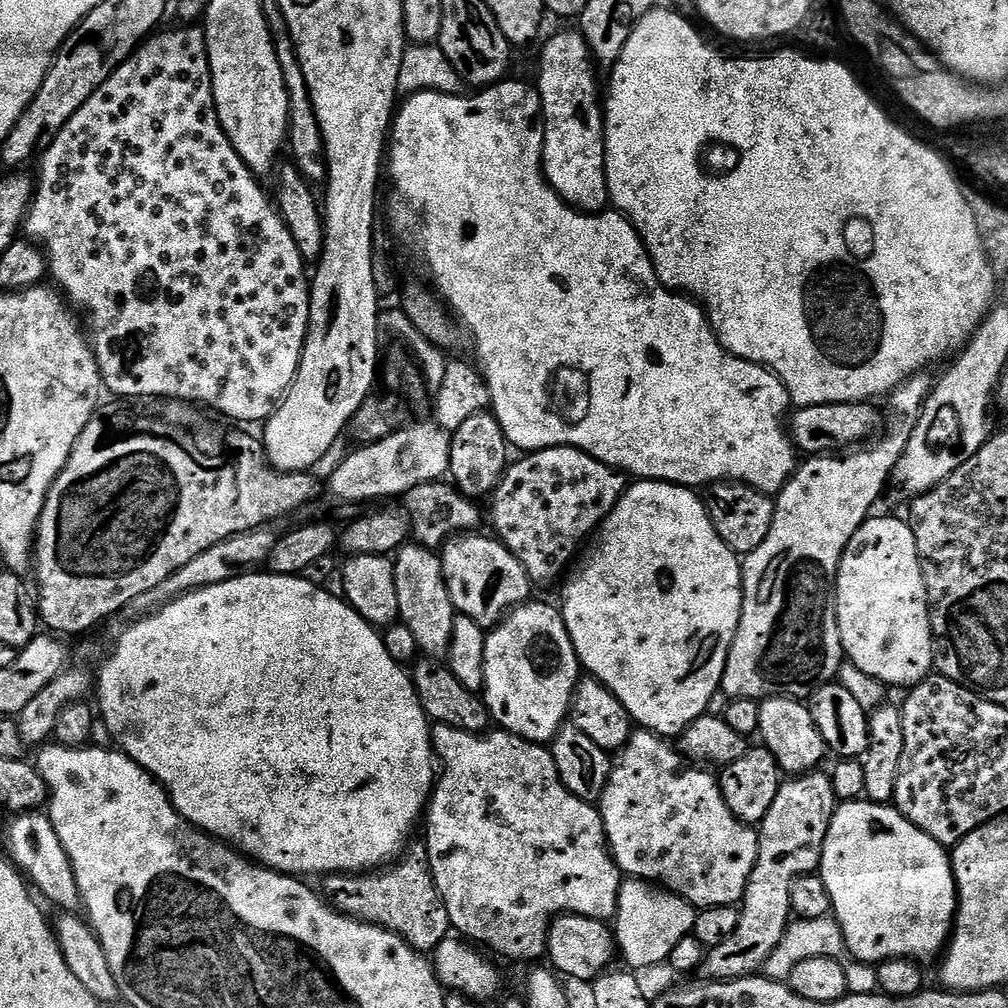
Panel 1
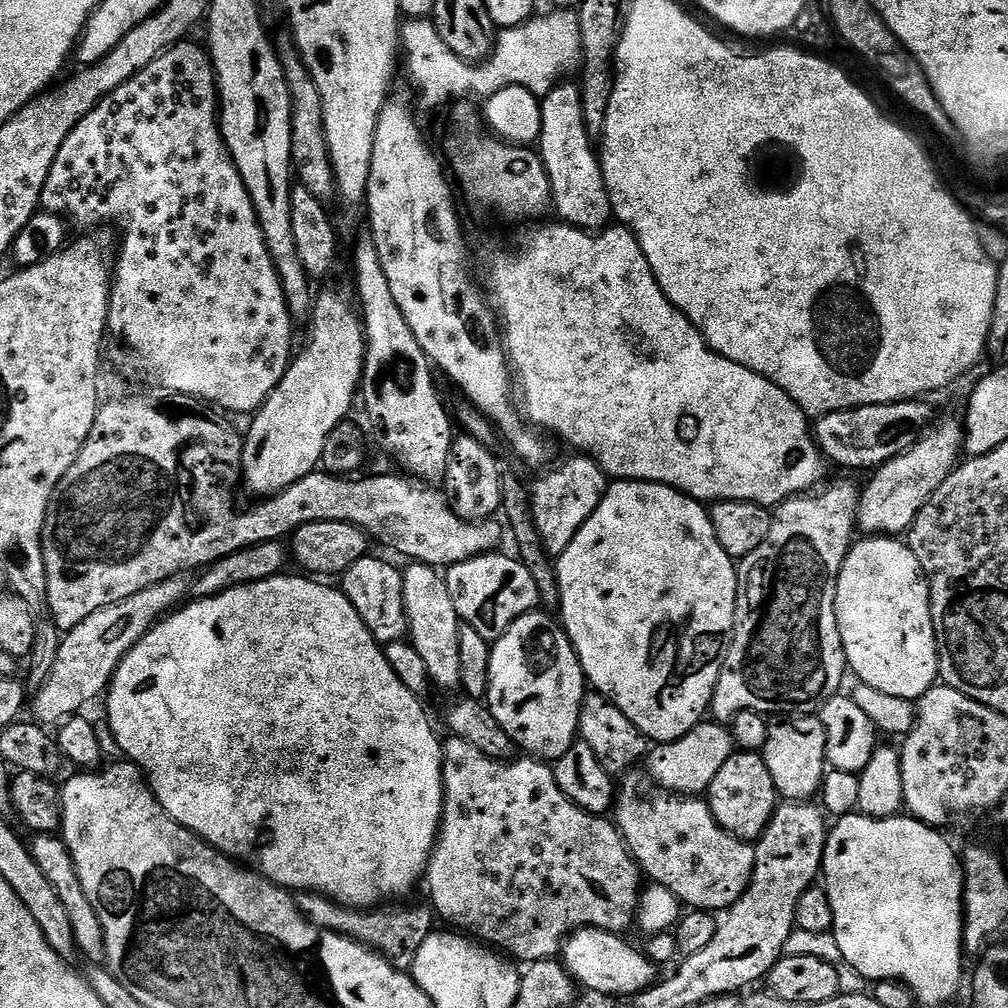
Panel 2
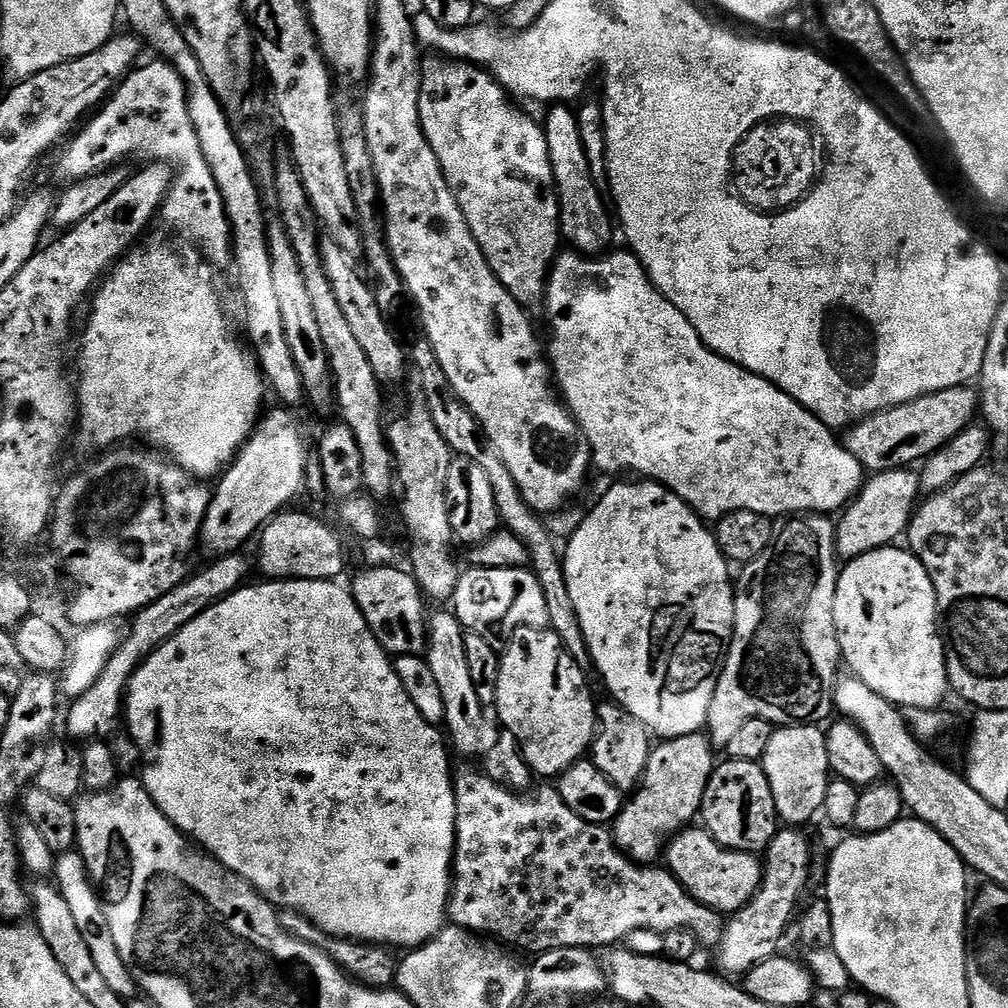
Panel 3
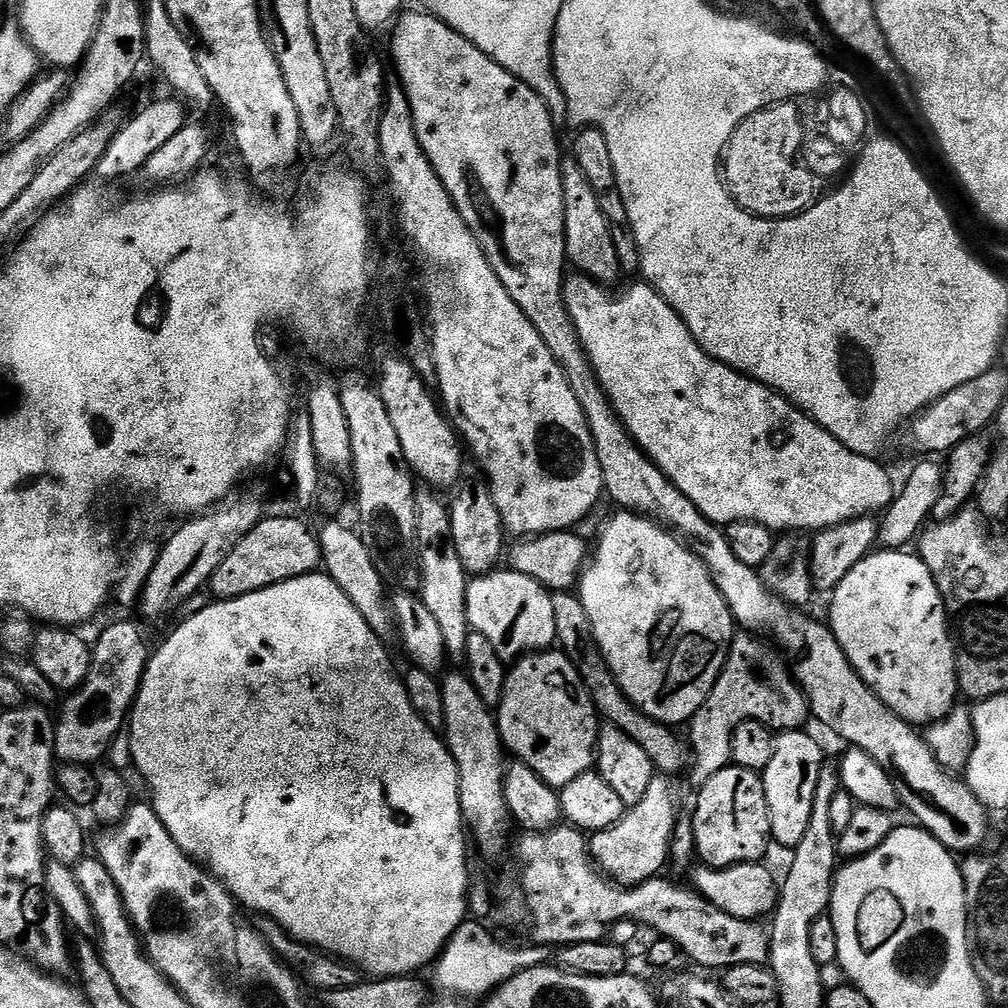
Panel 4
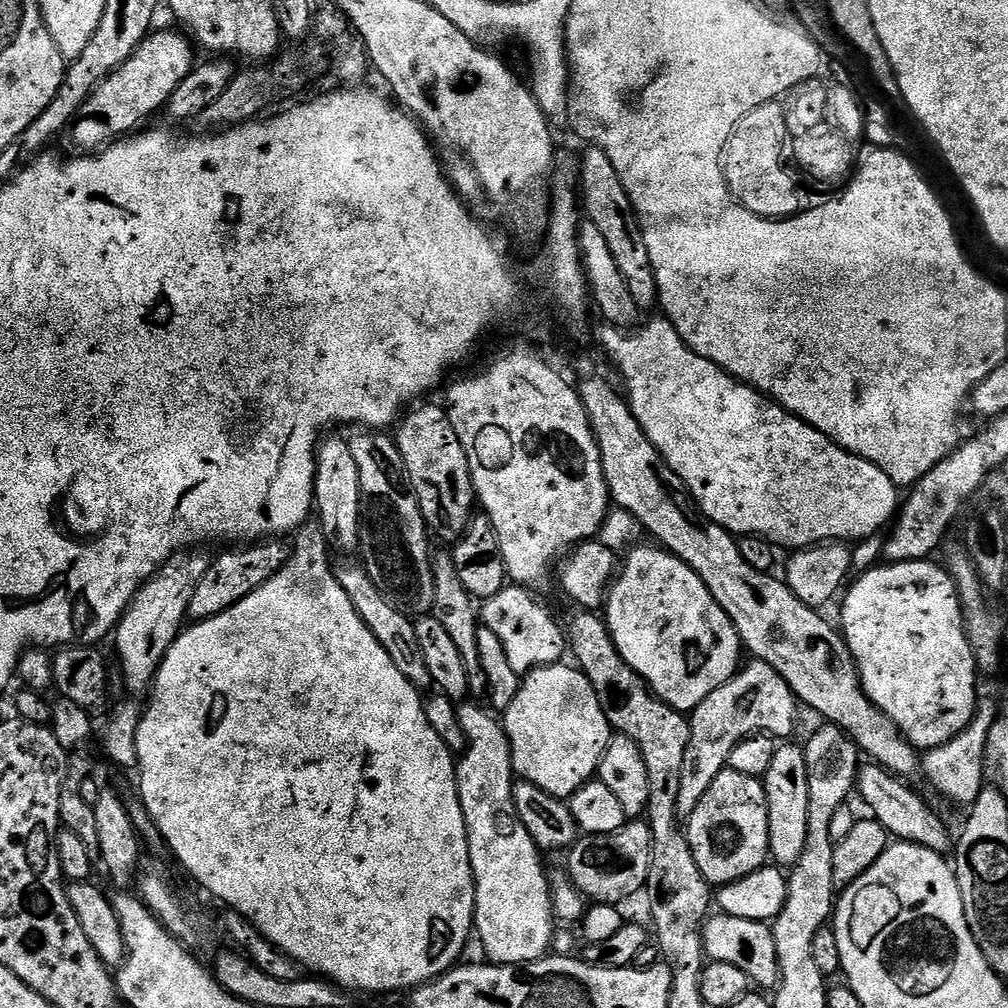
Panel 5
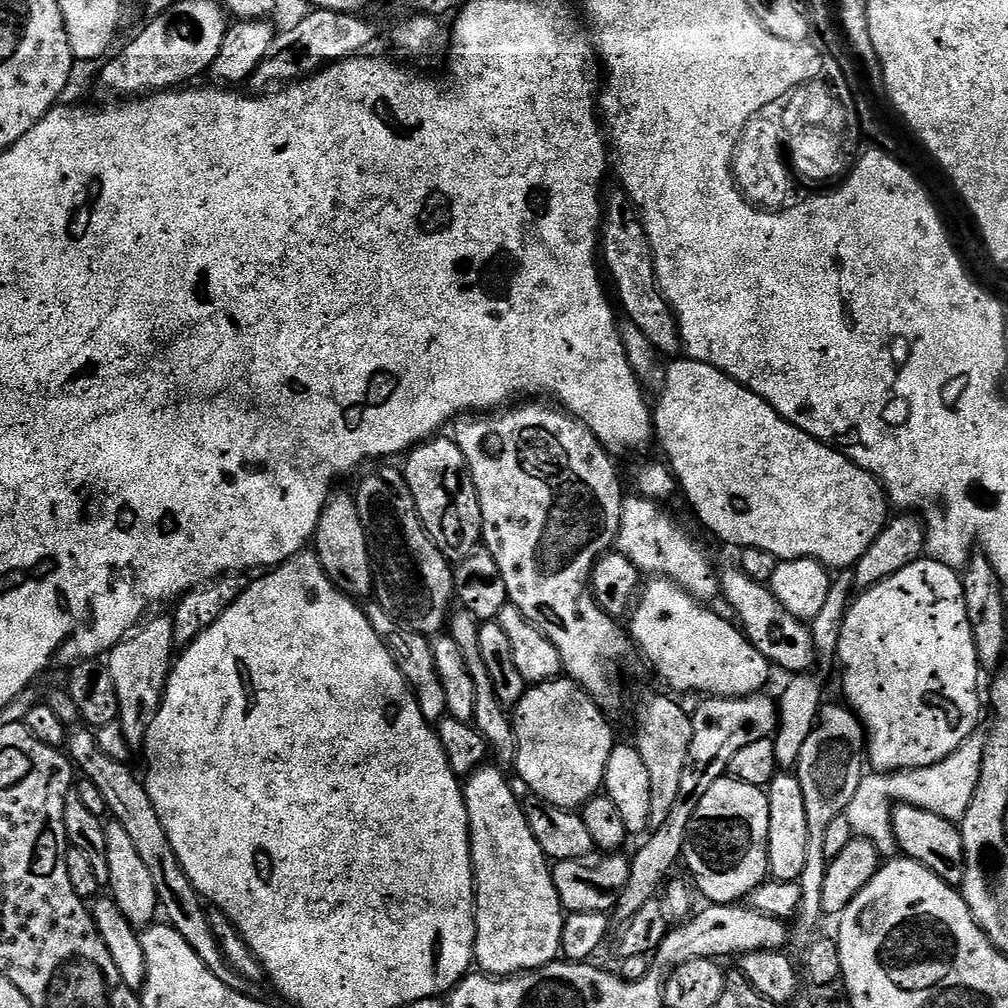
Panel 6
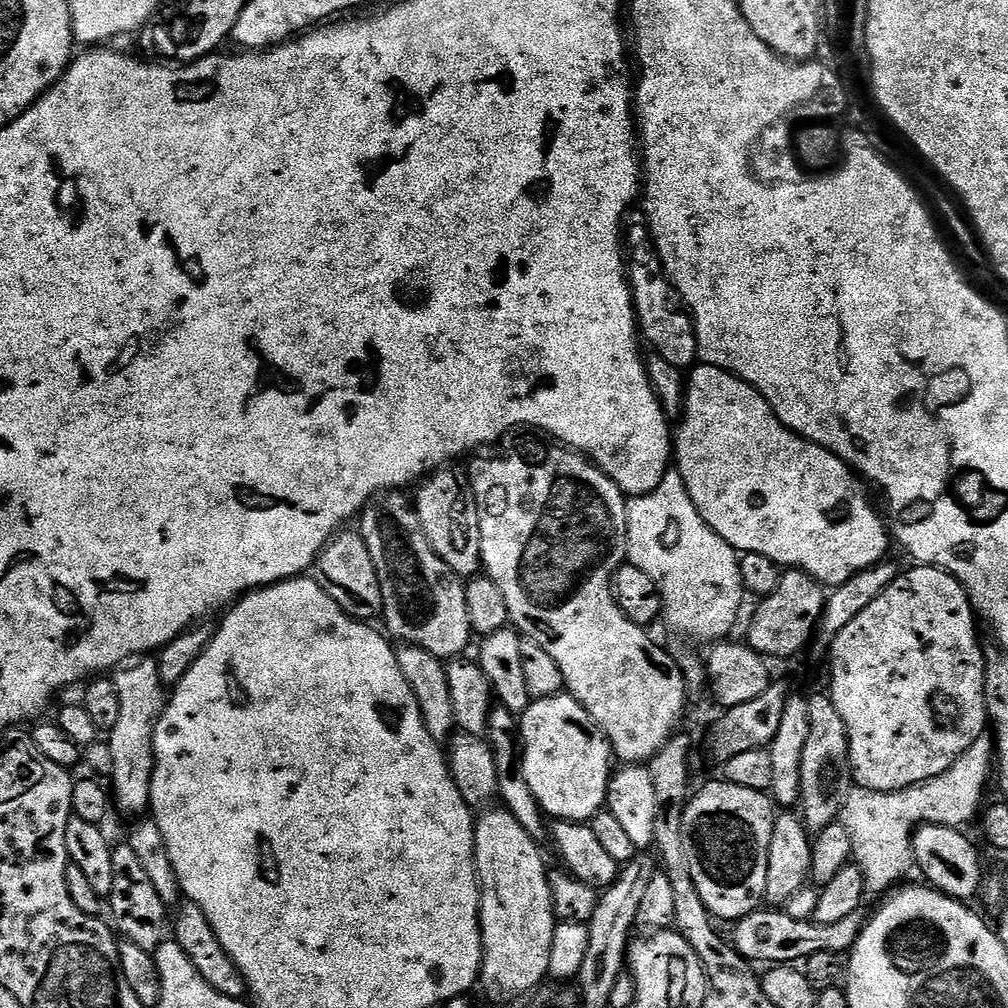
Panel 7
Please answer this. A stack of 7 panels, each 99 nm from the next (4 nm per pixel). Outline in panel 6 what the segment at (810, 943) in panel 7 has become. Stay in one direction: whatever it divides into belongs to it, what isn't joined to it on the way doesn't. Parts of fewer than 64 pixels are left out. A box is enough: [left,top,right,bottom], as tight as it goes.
[654,904,789,970]

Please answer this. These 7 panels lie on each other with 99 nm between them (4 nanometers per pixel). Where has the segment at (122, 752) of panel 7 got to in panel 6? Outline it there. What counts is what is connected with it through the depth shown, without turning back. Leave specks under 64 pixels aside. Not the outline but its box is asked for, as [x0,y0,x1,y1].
[106,614,174,750]

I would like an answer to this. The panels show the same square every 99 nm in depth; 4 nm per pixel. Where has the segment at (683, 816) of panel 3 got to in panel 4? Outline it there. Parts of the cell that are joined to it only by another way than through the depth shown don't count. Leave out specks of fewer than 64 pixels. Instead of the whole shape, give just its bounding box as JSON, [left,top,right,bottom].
[588,774,678,886]

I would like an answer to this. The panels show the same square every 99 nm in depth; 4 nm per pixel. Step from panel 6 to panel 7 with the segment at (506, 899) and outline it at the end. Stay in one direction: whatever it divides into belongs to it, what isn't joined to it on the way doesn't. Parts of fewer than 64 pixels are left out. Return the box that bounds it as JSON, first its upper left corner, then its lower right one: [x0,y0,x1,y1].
[472,806,558,1004]

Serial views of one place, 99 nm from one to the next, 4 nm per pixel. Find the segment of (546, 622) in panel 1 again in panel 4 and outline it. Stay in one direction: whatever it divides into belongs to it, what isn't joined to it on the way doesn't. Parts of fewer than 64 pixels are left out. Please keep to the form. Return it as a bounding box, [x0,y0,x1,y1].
[498,650,602,788]

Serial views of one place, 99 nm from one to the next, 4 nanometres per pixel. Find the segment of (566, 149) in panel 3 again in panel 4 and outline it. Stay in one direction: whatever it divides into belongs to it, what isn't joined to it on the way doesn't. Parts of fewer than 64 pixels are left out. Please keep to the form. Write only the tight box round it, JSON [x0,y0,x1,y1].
[561,158,622,286]

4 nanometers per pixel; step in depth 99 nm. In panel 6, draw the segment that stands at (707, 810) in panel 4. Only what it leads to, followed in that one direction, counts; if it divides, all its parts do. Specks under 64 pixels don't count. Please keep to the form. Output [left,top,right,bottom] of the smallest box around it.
[683,774,770,904]

